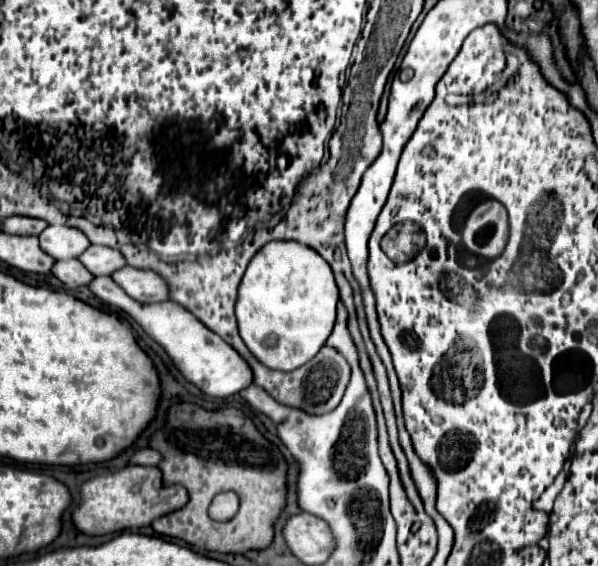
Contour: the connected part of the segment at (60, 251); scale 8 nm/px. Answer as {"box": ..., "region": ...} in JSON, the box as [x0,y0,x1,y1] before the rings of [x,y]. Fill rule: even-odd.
{"box":[40,226,90,260],"region":[[[48,226],[40,234],[40,246],[52,258],[68,260],[68,258],[78,258],[90,246],[90,240],[78,228]]]}

